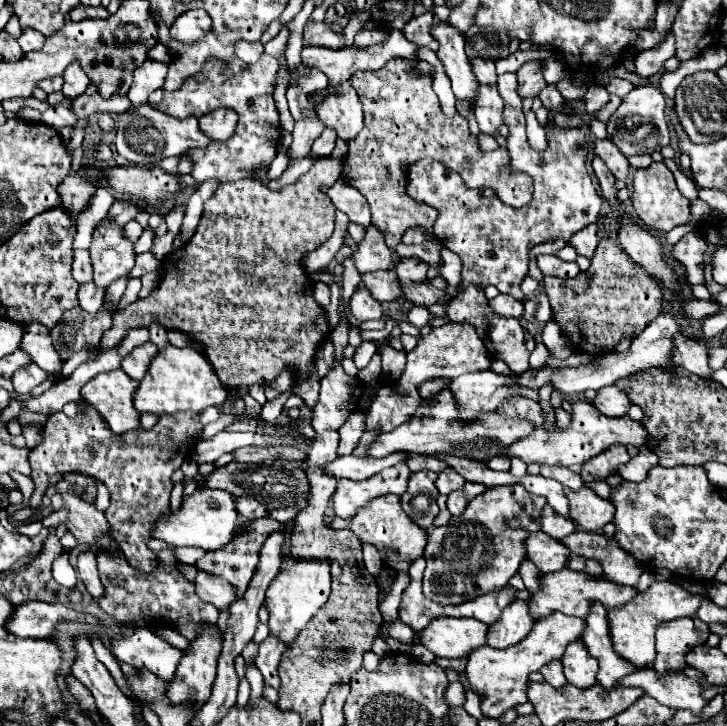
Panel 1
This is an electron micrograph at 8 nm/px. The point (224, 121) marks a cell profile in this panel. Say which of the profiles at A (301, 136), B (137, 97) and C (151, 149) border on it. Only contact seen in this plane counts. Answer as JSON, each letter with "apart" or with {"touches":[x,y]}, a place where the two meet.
{"A":"apart","B":"apart","C":{"touches":[203,132]}}

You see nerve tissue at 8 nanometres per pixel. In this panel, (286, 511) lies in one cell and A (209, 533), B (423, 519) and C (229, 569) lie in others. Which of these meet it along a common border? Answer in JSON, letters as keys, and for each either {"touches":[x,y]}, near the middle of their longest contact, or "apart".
{"A":{"touches":[223,490]},"B":"apart","C":{"touches":[278,520]}}

